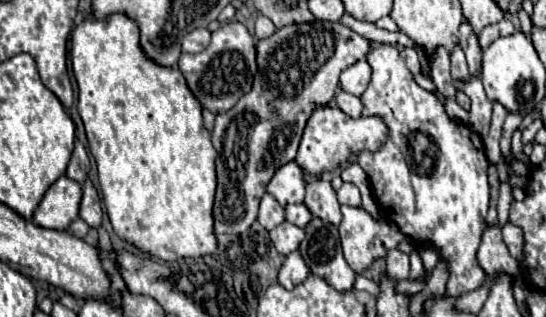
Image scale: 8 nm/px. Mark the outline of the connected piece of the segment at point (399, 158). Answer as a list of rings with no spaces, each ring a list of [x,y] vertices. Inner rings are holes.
[[[376,45],[368,53],[368,63],[372,65],[372,79],[368,89],[362,95],[362,103],[364,103],[362,113],[380,115],[386,121],[390,135],[380,151],[376,153],[364,151],[356,155],[356,159],[372,183],[372,191],[380,205],[382,217],[398,225],[406,237],[414,239],[414,243],[432,247],[438,253],[440,261],[446,265],[450,275],[446,281],[446,295],[458,297],[470,293],[482,287],[486,279],[486,273],[476,259],[482,231],[486,227],[484,219],[490,201],[490,187],[486,175],[488,159],[486,159],[484,143],[474,131],[470,131],[470,127],[452,121],[446,115],[444,105],[430,91],[422,89],[414,81],[404,59],[400,57],[400,51],[394,45]]]

